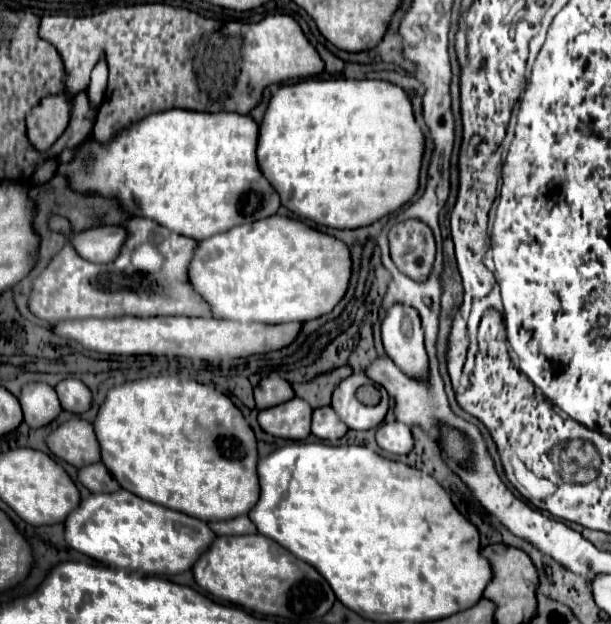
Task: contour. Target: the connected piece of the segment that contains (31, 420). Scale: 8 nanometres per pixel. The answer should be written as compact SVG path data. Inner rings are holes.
M45 382L25 384L21 388L21 394L19 394L19 404L23 408L23 416L25 416L23 420L31 428L45 426L61 410L61 404L59 404L59 398L57 398L55 390Z

